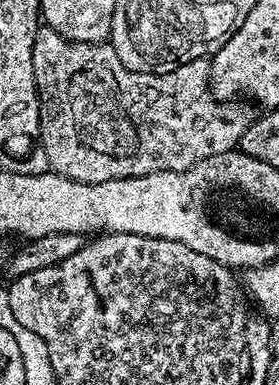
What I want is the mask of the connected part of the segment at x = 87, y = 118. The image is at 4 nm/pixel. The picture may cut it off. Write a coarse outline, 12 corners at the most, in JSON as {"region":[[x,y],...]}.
{"region":[[33,43],[37,141],[81,183],[232,152],[250,104],[207,57],[138,73],[110,43]]}

